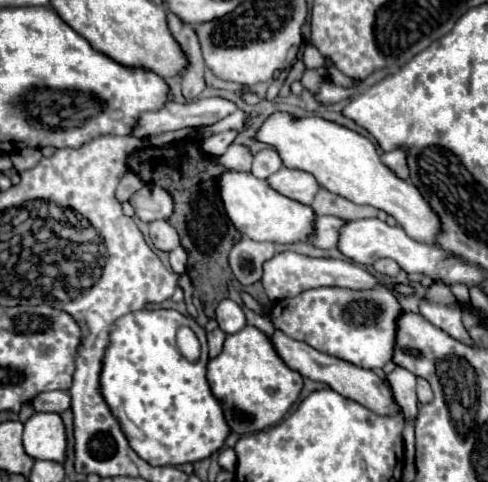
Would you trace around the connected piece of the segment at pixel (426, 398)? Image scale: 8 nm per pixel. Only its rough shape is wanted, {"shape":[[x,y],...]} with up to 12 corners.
{"shape":[[417,378],[417,396],[421,404],[433,400],[429,382]]}

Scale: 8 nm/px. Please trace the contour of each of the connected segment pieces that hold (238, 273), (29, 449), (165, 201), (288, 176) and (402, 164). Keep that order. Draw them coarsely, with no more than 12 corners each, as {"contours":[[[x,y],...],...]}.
{"contours":[[[243,238],[229,264],[243,286],[261,280],[261,266],[275,254],[273,242]],[[35,412],[23,448],[35,460],[63,464],[67,436],[61,416]],[[145,184],[129,202],[143,222],[169,218],[173,198]],[[281,168],[267,178],[279,194],[309,206],[319,190],[309,172]],[[391,150],[381,154],[399,178],[409,178],[407,152]]]}

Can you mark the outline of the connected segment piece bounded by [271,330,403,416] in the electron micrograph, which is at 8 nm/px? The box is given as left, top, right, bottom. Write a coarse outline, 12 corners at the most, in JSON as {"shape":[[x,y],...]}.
{"shape":[[271,334],[279,358],[381,416],[403,414],[373,370]]}

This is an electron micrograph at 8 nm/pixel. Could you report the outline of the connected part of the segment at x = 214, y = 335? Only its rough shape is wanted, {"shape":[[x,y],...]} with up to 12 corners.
{"shape":[[215,328],[207,332],[209,358],[221,352],[225,332]]}

